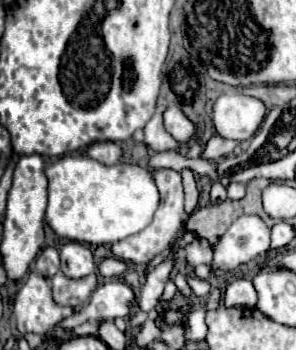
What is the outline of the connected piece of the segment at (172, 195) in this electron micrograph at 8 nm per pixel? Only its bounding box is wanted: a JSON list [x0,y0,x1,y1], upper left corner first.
[111,169,187,265]

